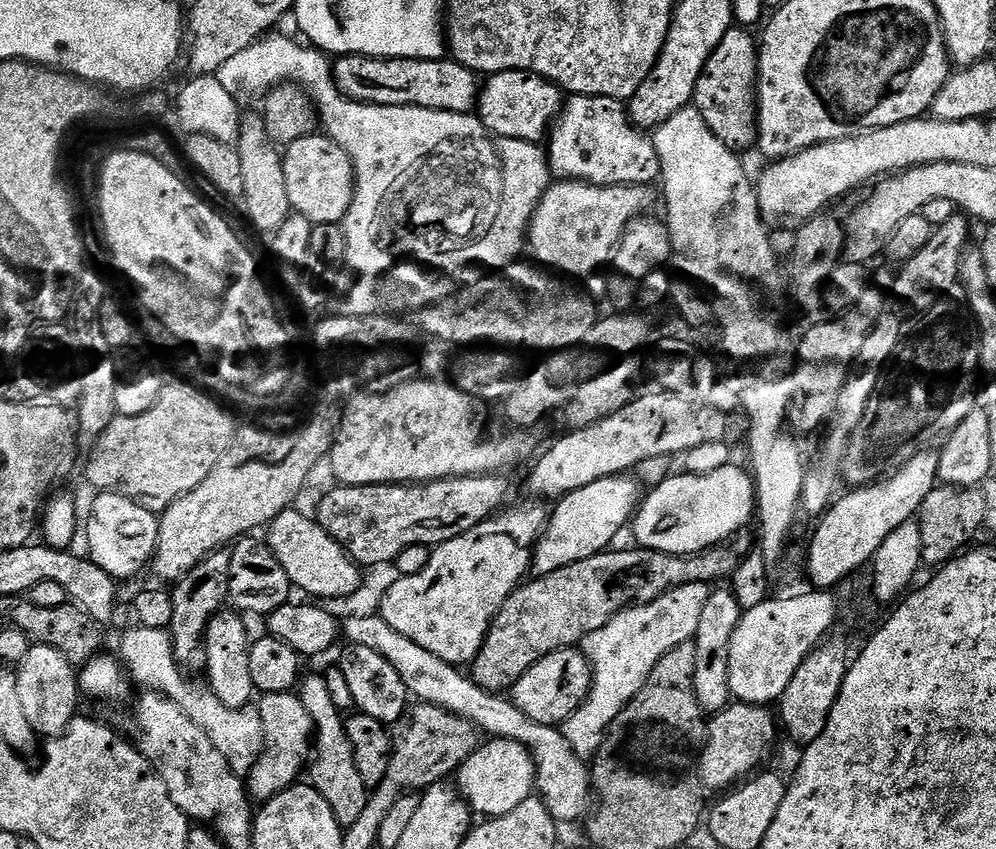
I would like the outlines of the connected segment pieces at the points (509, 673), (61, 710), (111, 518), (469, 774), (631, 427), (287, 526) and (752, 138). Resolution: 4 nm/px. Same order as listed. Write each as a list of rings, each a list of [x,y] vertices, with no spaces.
[[[736,538],[731,542],[716,544],[705,552],[695,552],[689,556],[671,556],[661,552],[652,552],[648,548],[632,546],[629,552],[605,550],[590,558],[582,558],[582,562],[574,562],[562,570],[554,570],[549,576],[540,576],[536,580],[529,579],[502,606],[502,610],[492,619],[492,628],[484,640],[484,649],[476,655],[470,668],[471,679],[486,692],[503,693],[534,666],[546,654],[554,654],[563,648],[575,648],[594,630],[602,630],[619,612],[637,604],[654,602],[662,594],[672,588],[687,584],[715,585],[715,580],[727,581],[732,576],[740,561],[750,552],[750,546],[744,538]]]
[[[32,644],[18,665],[16,677],[26,719],[36,728],[37,737],[55,738],[61,735],[72,717],[77,715],[76,703],[82,700],[77,669],[72,667],[72,663],[58,649]]]
[[[100,492],[88,516],[87,555],[110,574],[113,580],[132,580],[143,568],[147,569],[156,555],[160,521],[157,513],[138,506],[136,500],[117,492]]]
[[[492,738],[481,743],[480,747],[470,754],[470,758],[466,758],[466,762],[460,765],[455,773],[454,780],[460,789],[461,796],[464,797],[464,801],[468,803],[473,813],[480,815],[481,812],[481,817],[484,818],[505,816],[510,814],[510,810],[522,806],[522,802],[526,802],[533,795],[536,788],[536,761],[528,753],[528,748],[522,746],[517,740]]]
[[[656,390],[654,394],[640,394],[629,403],[623,410],[619,411],[618,414],[612,415],[610,418],[603,419],[602,422],[595,423],[594,426],[586,427],[582,431],[568,432],[564,434],[560,440],[550,445],[548,452],[541,451],[539,453],[540,461],[537,462],[536,466],[532,470],[532,477],[528,480],[528,492],[532,496],[541,496],[544,500],[552,500],[551,502],[559,501],[560,497],[570,494],[574,490],[582,490],[582,486],[590,486],[590,482],[598,482],[602,478],[610,478],[611,476],[623,476],[631,473],[633,470],[639,469],[642,462],[647,460],[663,460],[665,458],[676,458],[683,457],[685,452],[690,452],[696,446],[706,445],[709,442],[726,442],[731,436],[734,430],[734,424],[732,422],[733,417],[727,413],[721,412],[711,406],[705,406],[697,404],[695,401],[686,400],[679,398],[678,395],[673,392],[665,392],[663,390]]]
[[[289,510],[278,514],[266,528],[268,548],[274,554],[274,558],[278,558],[278,562],[282,562],[282,570],[286,570],[286,574],[292,580],[293,589],[300,591],[301,588],[308,595],[305,597],[315,598],[320,602],[344,600],[347,596],[354,595],[360,588],[361,565],[350,559],[346,549],[338,542],[334,542],[334,538],[330,538],[330,534],[326,534],[326,530],[311,515],[303,516],[302,513],[296,511]]]
[[[734,26],[718,42],[714,54],[708,56],[704,73],[698,78],[698,86],[692,95],[692,104],[706,118],[706,124],[727,148],[737,154],[744,154],[747,148],[755,149],[758,144],[758,40],[752,37],[747,27]]]

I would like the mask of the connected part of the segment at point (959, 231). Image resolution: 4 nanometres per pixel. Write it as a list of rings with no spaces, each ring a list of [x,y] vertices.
[[[957,214],[951,216],[946,222],[942,222],[933,231],[930,242],[914,258],[903,261],[900,277],[892,284],[892,292],[900,304],[913,304],[919,310],[927,310],[931,304],[936,303],[941,294],[948,294],[957,287],[960,279],[960,263],[964,257],[968,244],[967,215]]]

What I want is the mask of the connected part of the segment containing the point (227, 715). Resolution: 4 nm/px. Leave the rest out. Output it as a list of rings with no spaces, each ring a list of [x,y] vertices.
[[[133,626],[121,638],[118,656],[123,667],[130,673],[131,679],[141,684],[141,689],[158,692],[177,704],[208,735],[210,742],[218,746],[218,754],[226,758],[232,773],[241,778],[247,777],[260,760],[260,753],[264,750],[264,727],[260,713],[255,707],[225,706],[224,703],[218,702],[211,688],[203,683],[200,685],[187,680],[184,677],[185,669],[176,660],[176,651],[172,649],[171,635],[165,630]]]

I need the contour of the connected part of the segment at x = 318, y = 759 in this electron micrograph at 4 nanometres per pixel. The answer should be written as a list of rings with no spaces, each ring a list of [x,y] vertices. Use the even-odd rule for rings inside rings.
[[[317,674],[306,680],[299,685],[298,695],[302,706],[306,706],[306,714],[310,714],[314,729],[314,755],[310,760],[310,772],[312,768],[310,783],[318,790],[318,794],[322,794],[322,798],[326,798],[330,810],[334,810],[334,818],[340,823],[341,829],[346,830],[354,826],[362,810],[366,810],[370,790],[366,782],[362,782],[362,774],[358,774],[358,766],[354,766],[354,750],[350,746],[350,738],[344,729],[345,717],[340,709],[334,706],[323,675]]]

